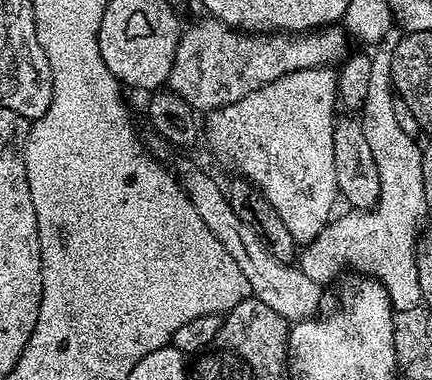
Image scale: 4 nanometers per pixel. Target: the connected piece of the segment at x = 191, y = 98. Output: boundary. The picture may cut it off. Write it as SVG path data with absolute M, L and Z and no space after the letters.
M204 17L204 22L195 22L179 35L177 52L173 56L173 68L169 72L166 85L181 100L185 100L196 112L220 110L223 106L257 92L265 84L286 74L301 72L309 68L335 68L348 57L347 38L349 34L342 25L320 26L317 30L302 32L244 32L234 26L227 26L213 17Z

